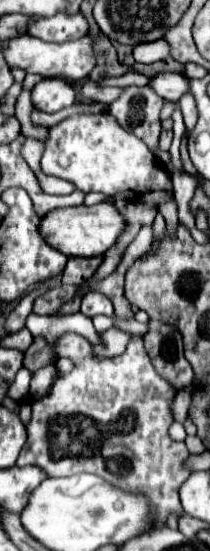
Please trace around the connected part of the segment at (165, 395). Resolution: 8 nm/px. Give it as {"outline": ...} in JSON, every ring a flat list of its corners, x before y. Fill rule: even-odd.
{"outline":[[68,333,68,335,64,335,64,337,58,339,58,351,74,351,74,363,76,363,76,367,74,367,74,371,70,371,70,373,58,375,58,377,54,379,52,387,48,389,48,393,38,395,38,397,32,399,32,417,30,417,30,421,28,421,28,425,26,425,26,429,28,429,28,441,26,441,24,449,20,451,18,465,38,465,38,467,42,467,50,477,68,477,68,475,76,475,76,473,94,473,94,475,100,475,104,481,108,481,108,483,112,483,112,485,118,485,118,487,122,487,122,489,126,489,126,491,142,491,142,493,150,499,150,503,156,507,158,519,162,521,162,525,164,525,164,521,166,521,166,517,168,517,170,511,176,511,176,515,182,515,182,507,180,507,180,499,178,499,178,489,180,489,180,485,182,485,182,483,190,477,190,473,192,473,192,471,186,467,186,461,188,461,188,457,190,457,190,451,188,451,188,447,186,447,184,443,178,443,178,441,174,441,174,439,168,435,168,427,170,427,172,421,174,421,172,401,174,401,174,397,176,397,176,389,174,389,174,385,170,385,170,381,166,381,164,377,160,377,160,375,156,373,156,369,154,369,150,357,148,357,148,353,146,353,146,349,144,349,144,337,142,337,142,335,132,335,132,339,130,339,130,343,128,343,128,347,126,347,126,351,124,351,122,355,112,357,112,359,102,359,102,361,92,359,88,341,86,341,84,337,80,337,80,335,74,335,74,333],[68,421,70,421,70,427,74,427,74,423,94,423,94,425,96,425,96,441,94,441,94,439,92,439,92,441,88,439,88,455,62,457,62,455,58,453,58,449,54,447,54,439,56,439,58,431,60,431,62,427,68,427]]}

